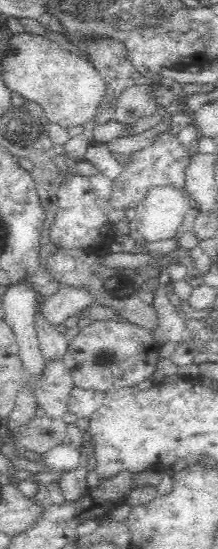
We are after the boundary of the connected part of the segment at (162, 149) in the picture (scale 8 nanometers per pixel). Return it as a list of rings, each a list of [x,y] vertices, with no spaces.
[[[166,133],[154,146],[127,155],[127,162],[122,164],[122,174],[113,180],[107,204],[111,210],[124,211],[136,207],[155,186],[171,186],[185,193],[184,172],[190,159],[190,150],[183,149],[177,136]]]

